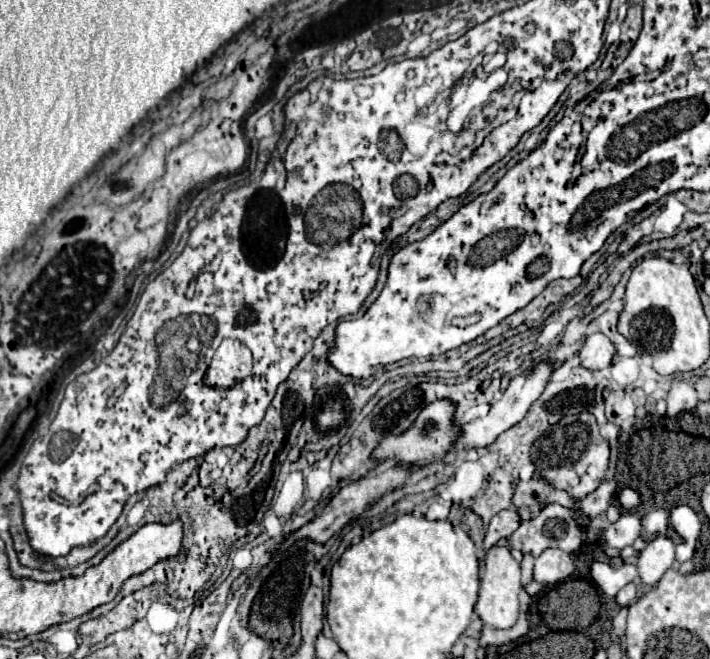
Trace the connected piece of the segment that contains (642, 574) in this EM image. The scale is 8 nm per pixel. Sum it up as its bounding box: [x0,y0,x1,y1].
[639,536,675,586]

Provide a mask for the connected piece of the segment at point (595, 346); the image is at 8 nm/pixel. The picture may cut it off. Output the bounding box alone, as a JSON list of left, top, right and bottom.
[579,332,615,370]

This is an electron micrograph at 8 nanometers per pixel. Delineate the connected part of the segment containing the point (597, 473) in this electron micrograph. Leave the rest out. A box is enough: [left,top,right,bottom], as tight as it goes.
[533,412,609,498]

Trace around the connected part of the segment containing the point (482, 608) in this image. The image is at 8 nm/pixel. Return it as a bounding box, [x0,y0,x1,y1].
[475,546,521,630]

